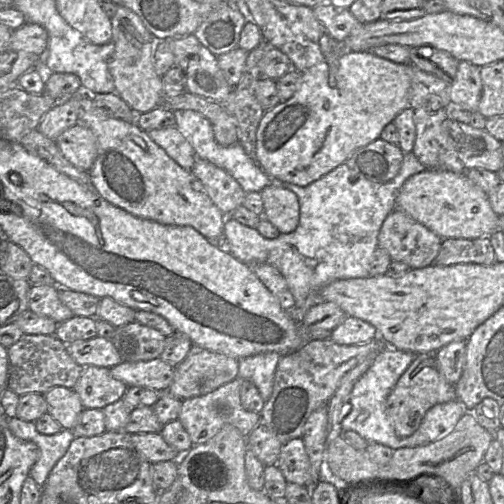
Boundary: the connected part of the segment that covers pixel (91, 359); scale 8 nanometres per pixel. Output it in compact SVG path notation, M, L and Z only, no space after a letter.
M100 336L88 340L77 340L66 345L68 353L81 366L112 368L123 359L111 339Z

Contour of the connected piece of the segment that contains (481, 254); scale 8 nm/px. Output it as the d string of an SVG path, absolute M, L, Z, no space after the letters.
M490 238L442 239L441 249L434 264L451 266L455 264L493 265L496 256Z

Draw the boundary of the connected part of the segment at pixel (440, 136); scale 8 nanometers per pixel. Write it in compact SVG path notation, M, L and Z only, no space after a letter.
M423 108L414 109L414 123L416 138L412 153L426 167L427 170L447 170L456 174L465 172L452 141L443 129L443 122L449 118L449 109L442 108L436 111Z

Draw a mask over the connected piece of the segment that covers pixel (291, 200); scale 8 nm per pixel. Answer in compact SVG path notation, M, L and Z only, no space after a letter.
M268 186L261 191L264 204L263 217L282 234L296 230L299 225L300 204L298 196L285 188Z

